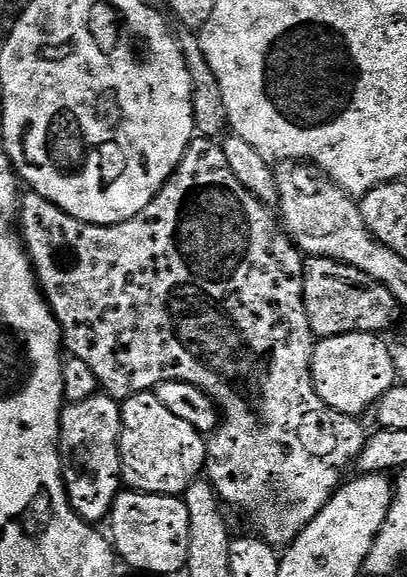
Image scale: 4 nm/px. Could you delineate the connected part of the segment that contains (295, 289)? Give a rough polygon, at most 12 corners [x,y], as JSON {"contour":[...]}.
{"contour":[[191,139],[137,216],[19,200],[66,353],[214,398],[272,546],[369,434],[311,379],[305,258]]}

